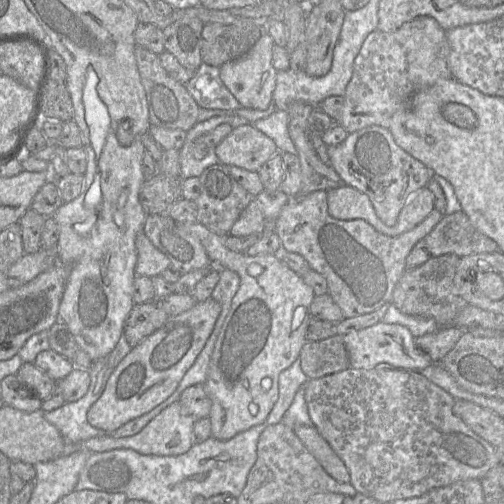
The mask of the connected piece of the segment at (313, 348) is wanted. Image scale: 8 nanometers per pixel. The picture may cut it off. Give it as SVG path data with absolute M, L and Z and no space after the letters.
M336 334L315 342L306 341L299 360L309 379L318 379L350 368L343 336Z

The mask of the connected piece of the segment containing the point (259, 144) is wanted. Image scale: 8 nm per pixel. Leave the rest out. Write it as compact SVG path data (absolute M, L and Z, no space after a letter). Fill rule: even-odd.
M253 124L233 128L215 148L221 164L253 172L258 172L277 153L279 151L275 142Z

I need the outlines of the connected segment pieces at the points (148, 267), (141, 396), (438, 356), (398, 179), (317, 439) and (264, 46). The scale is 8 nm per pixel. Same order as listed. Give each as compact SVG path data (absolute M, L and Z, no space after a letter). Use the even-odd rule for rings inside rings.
M144 232L137 235L135 245L137 249L136 276L155 278L171 266L168 257L152 244Z
M211 297L203 302L196 302L191 309L169 317L161 328L133 347L117 365L104 392L89 409L89 424L107 433L114 433L171 396L204 348L220 311L221 305Z
M457 326L442 327L435 332L417 337L415 345L430 356L433 364L441 364L442 359L453 349L465 330L469 329Z
M368 126L348 133L344 141L327 146L330 164L345 185L366 194L377 216L387 226L394 226L405 203L418 190L427 187L431 170L395 142L388 128Z
M295 424L293 432L333 479L340 483L350 482L350 474L344 462L314 426Z
M264 34L246 54L219 68L221 80L243 108L266 110L272 102L277 72L272 64L273 46L272 37Z

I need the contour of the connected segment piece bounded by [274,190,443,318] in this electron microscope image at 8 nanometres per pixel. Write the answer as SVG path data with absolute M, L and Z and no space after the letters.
M318 190L302 199L290 199L275 221L274 231L281 240L282 252L301 255L312 270L327 281L328 293L340 307L345 318L371 313L392 300L393 290L406 270L406 259L413 247L439 223L443 214L435 208L415 228L398 236L387 236L363 219L339 220L328 212L327 191Z

